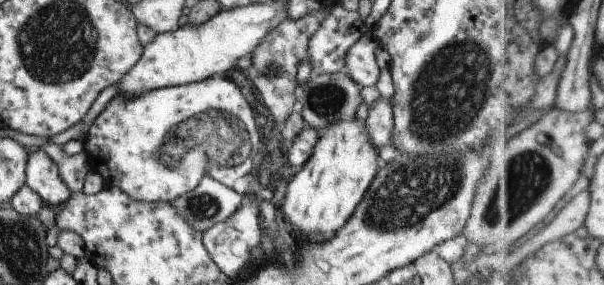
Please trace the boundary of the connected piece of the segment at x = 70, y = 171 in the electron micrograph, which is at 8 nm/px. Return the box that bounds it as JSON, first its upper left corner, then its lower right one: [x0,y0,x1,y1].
[41,144,89,193]

